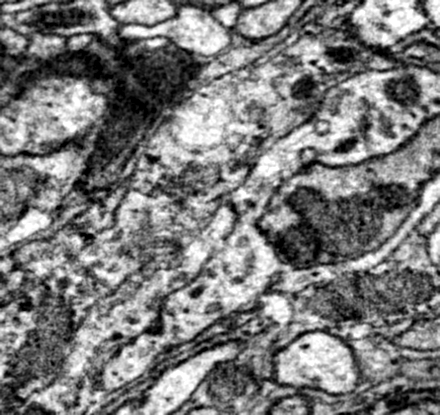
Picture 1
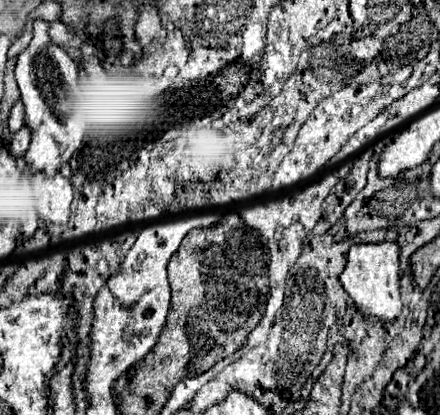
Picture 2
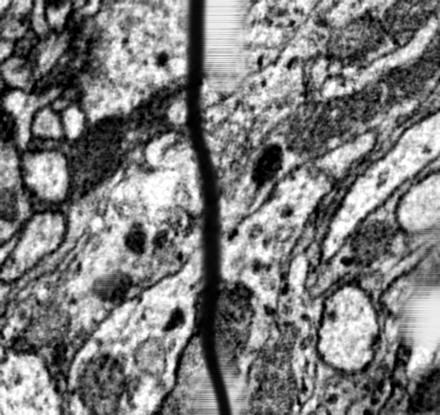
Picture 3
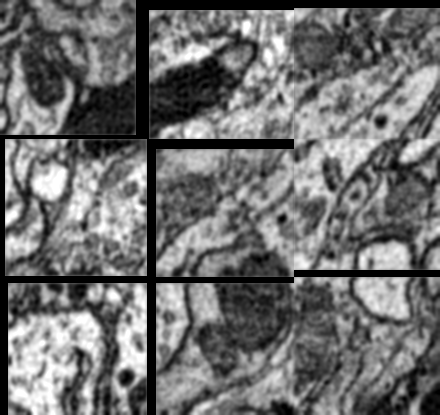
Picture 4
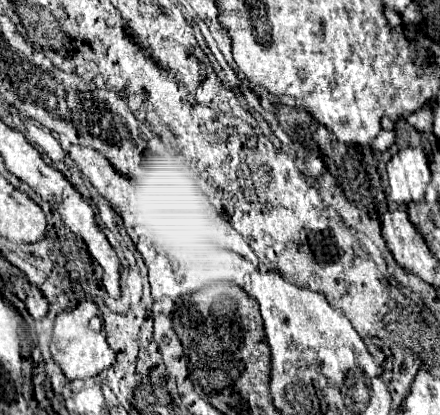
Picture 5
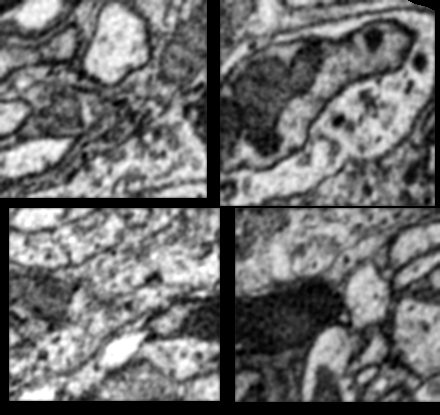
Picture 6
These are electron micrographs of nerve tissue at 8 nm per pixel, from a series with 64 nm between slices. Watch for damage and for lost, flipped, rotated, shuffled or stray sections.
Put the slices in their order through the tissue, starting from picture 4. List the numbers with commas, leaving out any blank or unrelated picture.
4, 2, 6, 1, 3, 5

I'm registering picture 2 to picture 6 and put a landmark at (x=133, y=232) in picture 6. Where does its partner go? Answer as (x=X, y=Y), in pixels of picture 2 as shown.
(x=306, y=144)

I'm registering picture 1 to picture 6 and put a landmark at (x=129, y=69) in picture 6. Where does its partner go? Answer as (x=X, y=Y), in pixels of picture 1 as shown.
(x=292, y=345)

